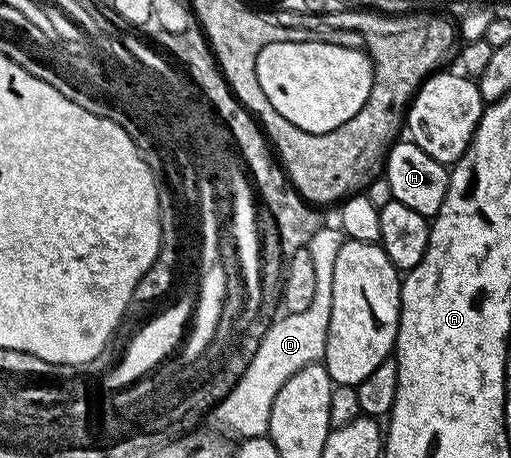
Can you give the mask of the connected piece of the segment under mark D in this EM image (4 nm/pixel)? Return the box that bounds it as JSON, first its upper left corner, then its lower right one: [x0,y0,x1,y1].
[209,226,346,440]

